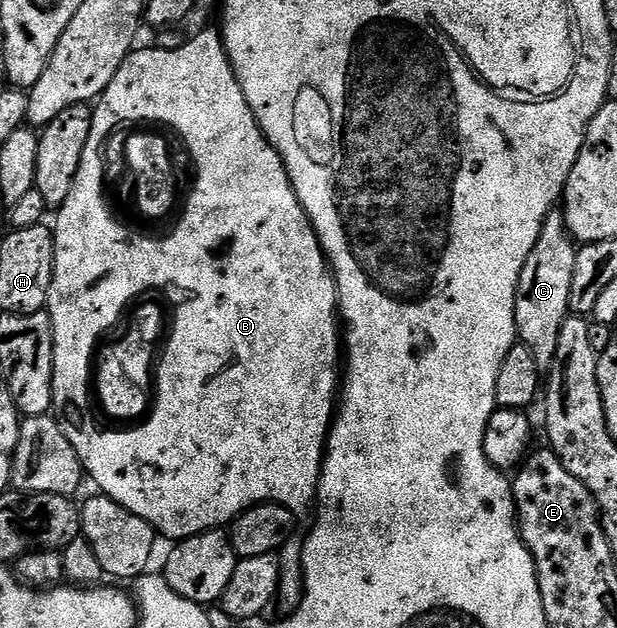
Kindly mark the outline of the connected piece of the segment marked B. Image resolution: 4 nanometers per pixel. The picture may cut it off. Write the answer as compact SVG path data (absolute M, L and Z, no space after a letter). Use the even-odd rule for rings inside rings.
M217 30L202 31L191 39L187 38L179 47L171 51L138 50L131 50L130 56L120 65L116 77L112 77L108 89L102 91L100 101L93 104L92 133L88 133L88 145L84 145L84 157L80 157L80 169L76 169L76 181L72 181L72 193L68 193L68 201L64 201L64 205L57 208L58 220L52 223L54 272L48 300L48 310L54 330L52 411L58 424L64 429L64 437L72 441L72 449L76 449L78 460L82 462L82 470L88 476L89 482L91 479L98 486L95 488L101 494L116 501L124 509L128 509L128 513L136 513L136 517L148 521L159 536L167 535L168 538L174 539L173 541L181 541L199 535L201 531L225 528L233 523L236 516L243 515L248 508L258 507L262 503L279 503L295 513L306 511L309 507L311 510L315 506L318 482L322 476L322 458L326 455L326 439L330 435L336 404L340 399L340 364L344 359L344 339L340 334L338 286L334 280L334 273L330 270L330 264L322 252L314 226L310 224L306 210L296 197L284 161L264 137L244 97L244 89L240 89L236 81L230 58L226 55L226 48L222 46L221 34ZM131 119L138 123L136 125L161 125L173 129L192 160L193 174L194 171L198 174L194 179L194 188L186 199L186 208L183 209L174 232L164 236L163 239L149 239L146 235L137 235L136 232L129 231L110 212L109 205L102 200L102 188L106 185L106 163L102 160L102 150L105 149L110 134L122 122L128 123ZM150 283L158 283L163 289L179 287L180 290L194 295L194 299L188 300L183 307L177 308L174 316L176 329L172 329L172 337L166 341L168 359L164 364L165 379L162 383L162 403L158 403L158 415L154 415L154 423L150 423L150 427L142 427L142 431L134 431L134 435L98 435L98 431L94 431L94 423L90 423L90 415L86 415L86 359L90 359L90 347L94 347L94 339L98 339L98 331L110 325L108 317L97 317L97 315L100 309L111 310L118 301L134 295L134 291L142 291L142 287L150 287Z

